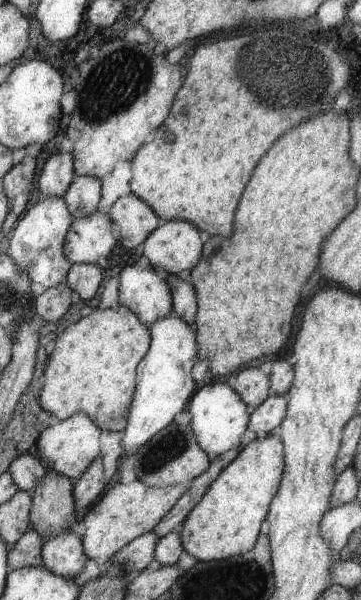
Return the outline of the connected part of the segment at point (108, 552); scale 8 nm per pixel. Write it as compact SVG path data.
M135 480L129 484L117 483L106 493L101 500L97 500L84 514L85 525L84 550L88 559L94 559L101 566L112 561L125 545L136 537L151 532L161 520L175 507L180 497L187 491L187 485L153 487L144 482Z

